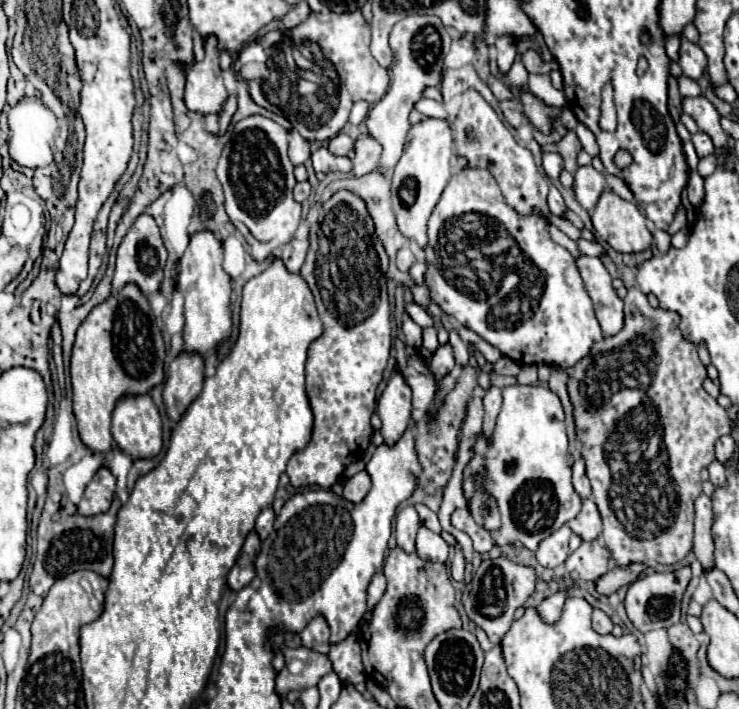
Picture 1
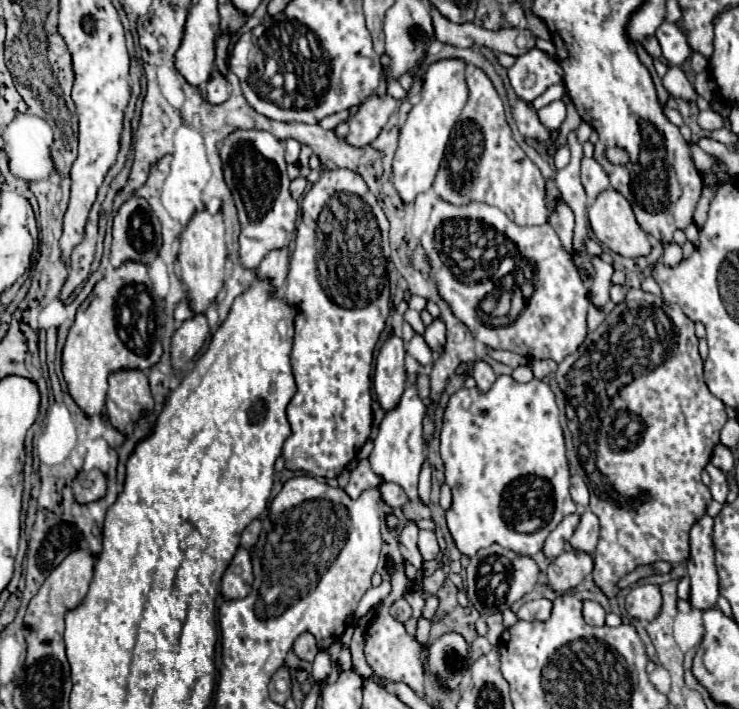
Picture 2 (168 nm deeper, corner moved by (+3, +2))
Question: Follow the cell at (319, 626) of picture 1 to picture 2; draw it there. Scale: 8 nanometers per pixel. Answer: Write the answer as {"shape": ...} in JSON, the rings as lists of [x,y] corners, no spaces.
{"shape":[[[308,632],[298,636],[298,640],[294,642],[292,646],[294,654],[300,658],[300,660],[306,660],[306,662],[312,662],[314,656],[318,654],[318,648],[316,648],[316,642],[314,642],[314,636],[310,636]]]}

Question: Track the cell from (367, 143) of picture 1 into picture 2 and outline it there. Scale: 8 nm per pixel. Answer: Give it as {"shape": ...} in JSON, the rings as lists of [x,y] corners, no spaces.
{"shape":[[[370,94],[350,116],[350,132],[348,140],[350,144],[370,144],[374,136],[384,128],[390,114],[396,110],[396,100],[392,96],[378,96]]]}

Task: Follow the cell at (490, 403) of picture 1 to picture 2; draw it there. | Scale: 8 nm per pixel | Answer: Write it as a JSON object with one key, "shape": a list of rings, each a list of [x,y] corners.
{"shape":[[[474,360],[472,376],[474,376],[474,380],[476,380],[476,384],[478,384],[478,388],[482,392],[486,392],[486,388],[490,388],[494,384],[494,380],[496,380],[496,374],[494,374],[492,366],[486,364],[484,360]]]}

